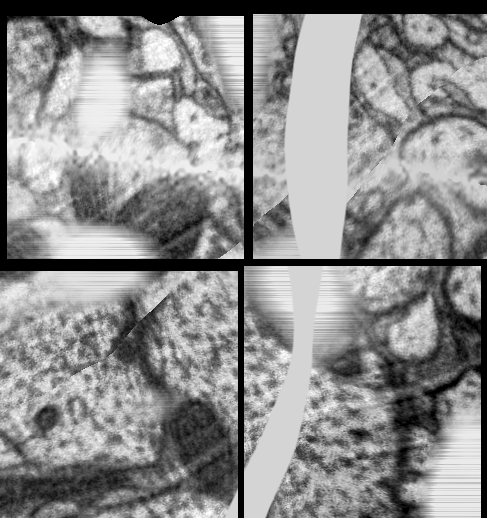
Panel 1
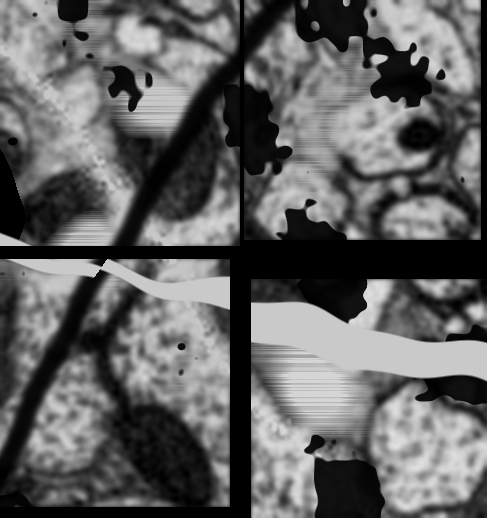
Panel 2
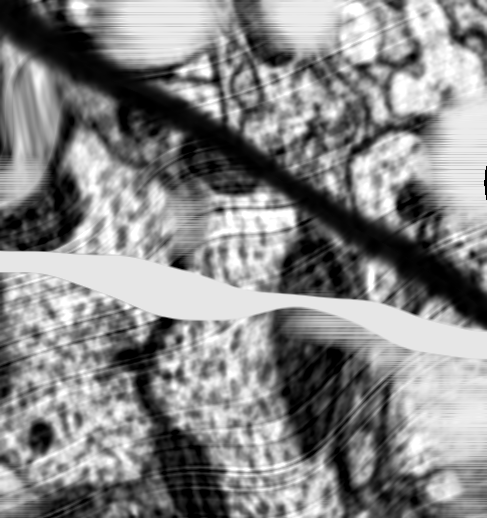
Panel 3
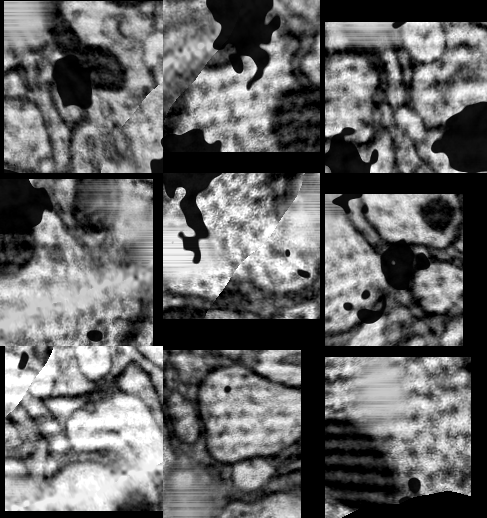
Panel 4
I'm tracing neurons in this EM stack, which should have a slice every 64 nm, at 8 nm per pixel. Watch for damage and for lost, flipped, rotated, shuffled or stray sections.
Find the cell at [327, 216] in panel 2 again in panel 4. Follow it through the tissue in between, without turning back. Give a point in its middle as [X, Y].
[341, 282]

